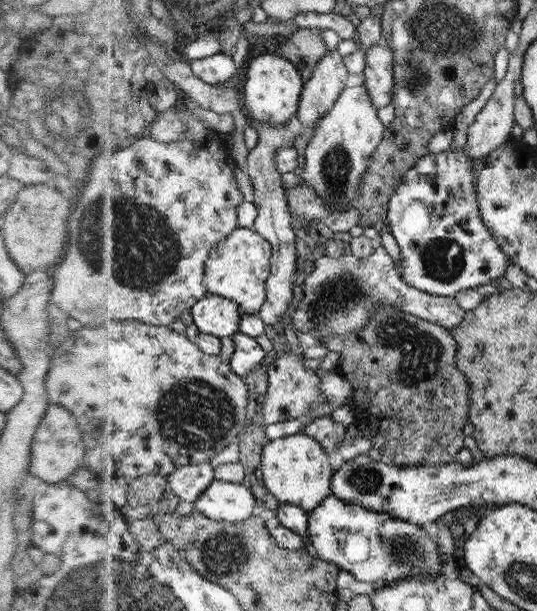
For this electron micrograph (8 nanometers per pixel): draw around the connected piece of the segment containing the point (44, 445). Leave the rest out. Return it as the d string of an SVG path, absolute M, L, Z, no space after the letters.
M50 402L31 443L29 468L31 475L47 483L63 482L77 468L85 465L85 447L75 416L63 405Z

